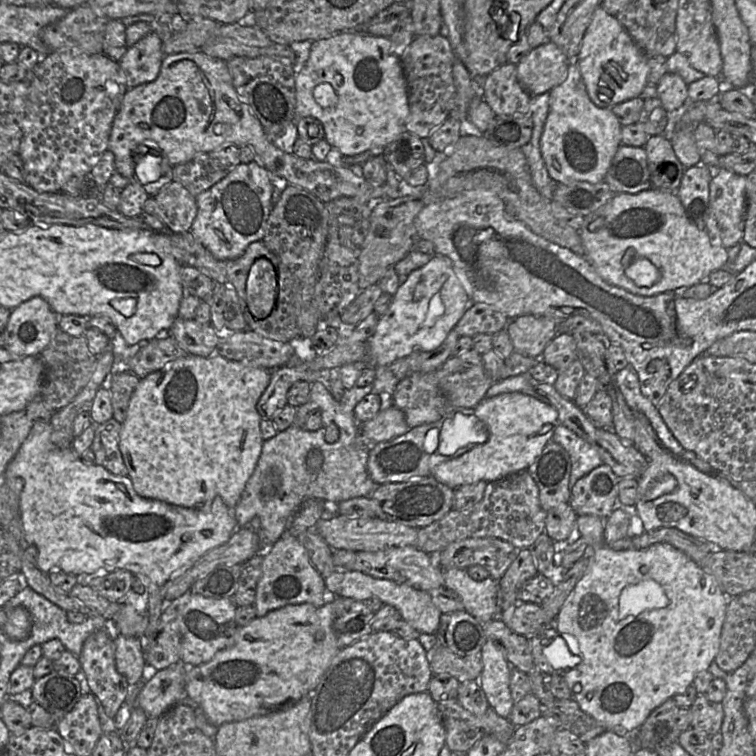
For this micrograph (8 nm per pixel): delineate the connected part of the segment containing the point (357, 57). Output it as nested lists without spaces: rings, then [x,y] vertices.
[[[347,31],[329,38],[320,39],[312,42],[311,51],[307,62],[302,70],[296,75],[296,107],[295,120],[296,123],[301,118],[311,116],[323,124],[325,132],[325,140],[336,149],[343,157],[352,157],[364,153],[376,147],[385,148],[393,142],[402,132],[405,131],[405,123],[409,116],[409,105],[407,95],[407,84],[403,73],[400,58],[392,53],[392,43],[388,37],[374,36],[361,31]]]

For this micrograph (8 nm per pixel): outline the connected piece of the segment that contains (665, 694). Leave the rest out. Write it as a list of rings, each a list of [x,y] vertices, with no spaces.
[[[593,515],[578,516],[576,527],[580,536],[586,539],[588,546],[584,559],[588,566],[583,577],[566,599],[558,615],[554,620],[554,627],[560,633],[573,636],[579,645],[581,662],[575,668],[566,671],[563,678],[574,700],[582,711],[601,723],[606,731],[613,731],[618,735],[629,736],[634,734],[645,722],[650,713],[669,698],[682,694],[692,685],[696,675],[706,671],[715,660],[720,645],[722,626],[725,620],[728,596],[725,595],[715,578],[702,570],[698,564],[684,552],[676,549],[668,543],[653,544],[644,549],[614,550],[604,540],[604,520]]]

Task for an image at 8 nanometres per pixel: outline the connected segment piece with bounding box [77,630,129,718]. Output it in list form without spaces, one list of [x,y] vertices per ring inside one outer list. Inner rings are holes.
[[[98,630],[85,640],[77,658],[90,693],[106,715],[114,718],[129,692],[127,680],[116,669],[114,640],[105,630]]]

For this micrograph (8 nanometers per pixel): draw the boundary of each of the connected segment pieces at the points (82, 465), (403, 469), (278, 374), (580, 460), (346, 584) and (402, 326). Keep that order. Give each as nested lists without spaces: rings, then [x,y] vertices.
[[[35,422],[2,477],[3,481],[13,478],[24,481],[20,495],[20,517],[26,542],[38,549],[36,566],[45,574],[62,570],[75,576],[99,575],[119,569],[142,574],[148,595],[149,624],[145,634],[139,639],[146,640],[154,634],[166,605],[163,598],[165,584],[179,569],[230,540],[238,528],[233,509],[220,496],[214,498],[208,512],[143,498],[134,490],[129,476],[118,476],[102,466],[83,462],[72,447],[61,448],[55,445],[51,441],[52,432],[50,422]]]
[[[440,419],[436,422],[413,427],[403,435],[395,437],[389,441],[371,445],[367,462],[367,470],[370,478],[378,485],[394,482],[406,482],[412,477],[430,475],[432,468],[440,462],[458,457],[474,448],[475,444],[469,444],[466,447],[458,449],[452,457],[442,456],[438,454],[437,450],[434,453],[426,452],[424,441],[428,431],[430,429],[437,429],[440,433],[443,421],[444,419]]]
[[[297,364],[294,366],[282,366],[272,370],[270,382],[267,388],[260,396],[256,408],[262,418],[271,419],[283,409],[287,403],[287,393],[290,387],[297,381],[309,381],[309,372],[317,370],[308,370],[305,364]]]
[[[563,424],[557,425],[552,440],[569,454],[571,460],[569,487],[571,489],[581,477],[603,464],[598,451]]]
[[[334,571],[324,579],[325,588],[336,597],[351,598],[365,601],[378,598],[385,605],[393,606],[401,618],[410,624],[419,634],[436,634],[442,612],[434,605],[430,594],[426,591],[414,589],[406,584],[397,584],[386,579],[373,578],[358,571]]]
[[[434,254],[427,264],[406,276],[392,296],[388,310],[379,318],[374,334],[367,341],[366,362],[345,364],[338,369],[344,388],[355,386],[361,370],[368,365],[389,365],[413,352],[438,348],[463,316],[469,300],[451,260]]]

